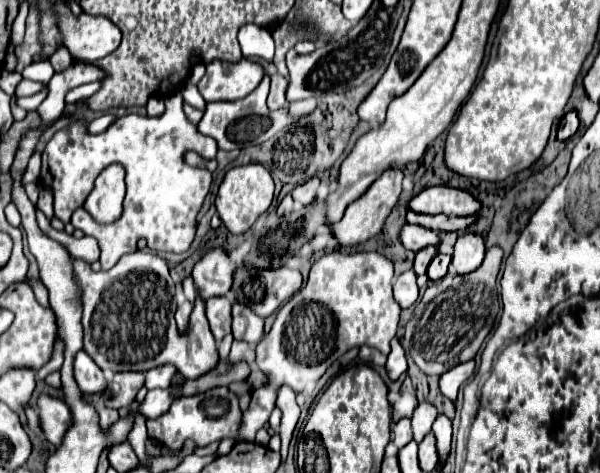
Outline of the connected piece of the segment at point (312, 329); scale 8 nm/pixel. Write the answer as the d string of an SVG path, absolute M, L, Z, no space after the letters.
M328 252L312 264L308 282L278 310L270 334L256 346L256 366L264 374L268 374L270 384L252 392L250 408L244 412L240 426L240 440L254 442L256 430L268 422L274 410L276 392L282 384L288 384L294 392L304 392L310 386L310 382L316 384L320 380L320 376L336 358L340 358L344 352L348 352L354 346L366 344L378 348L382 354L390 352L390 340L396 336L396 328L400 320L400 306L394 300L393 284L394 265L386 256L380 256L376 252L356 252L356 254Z

